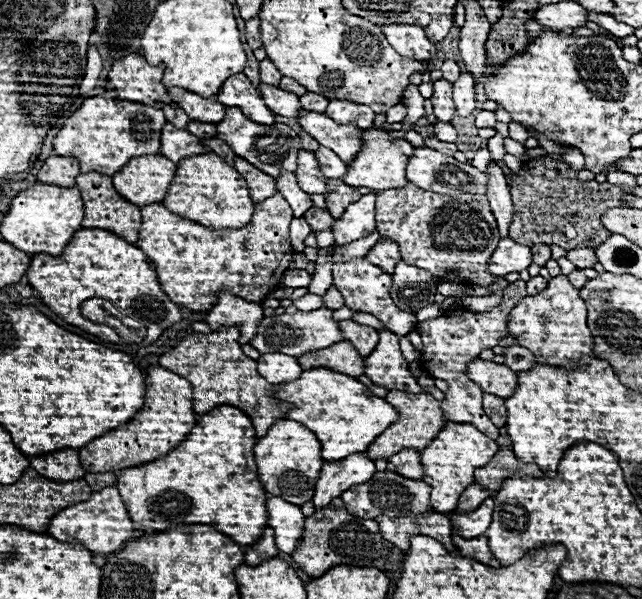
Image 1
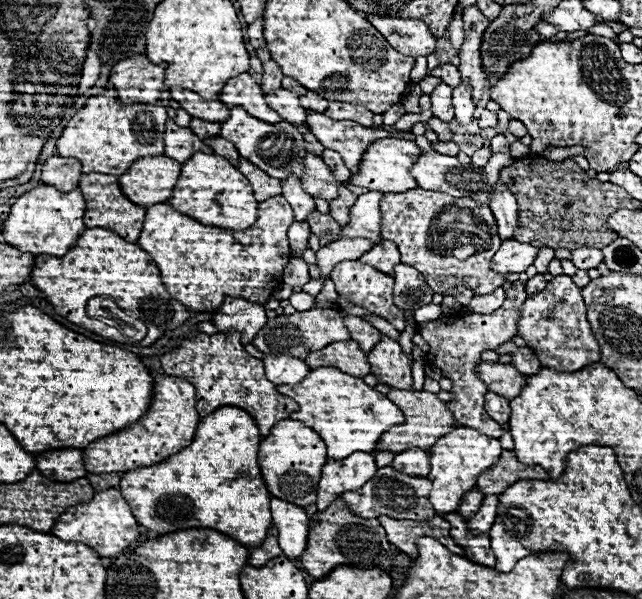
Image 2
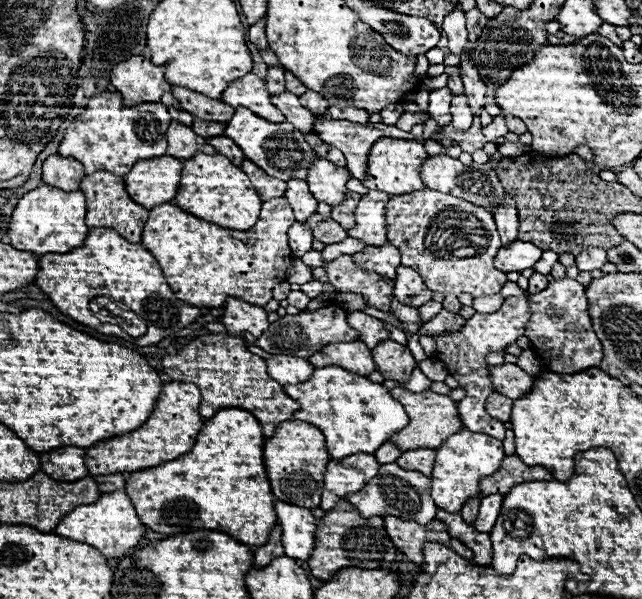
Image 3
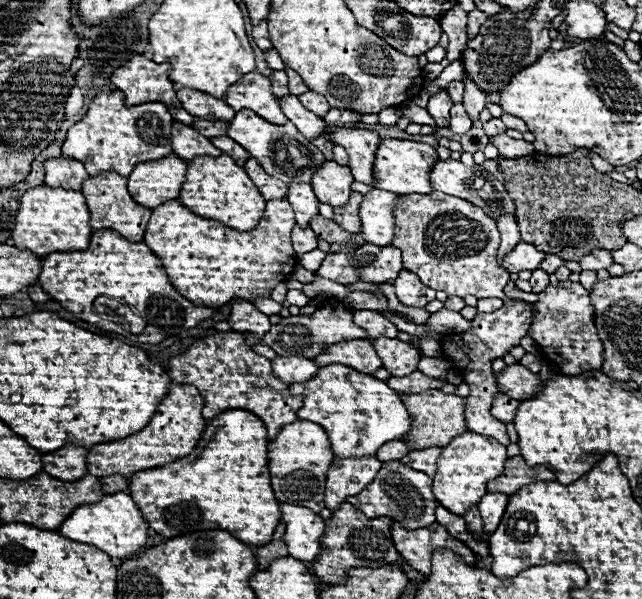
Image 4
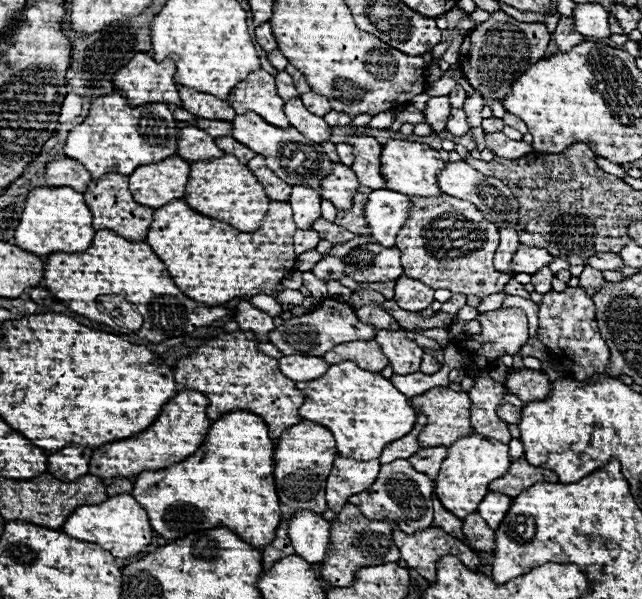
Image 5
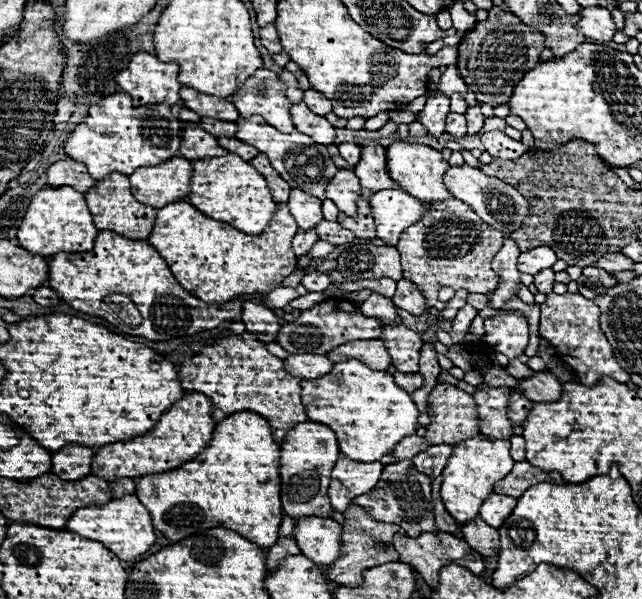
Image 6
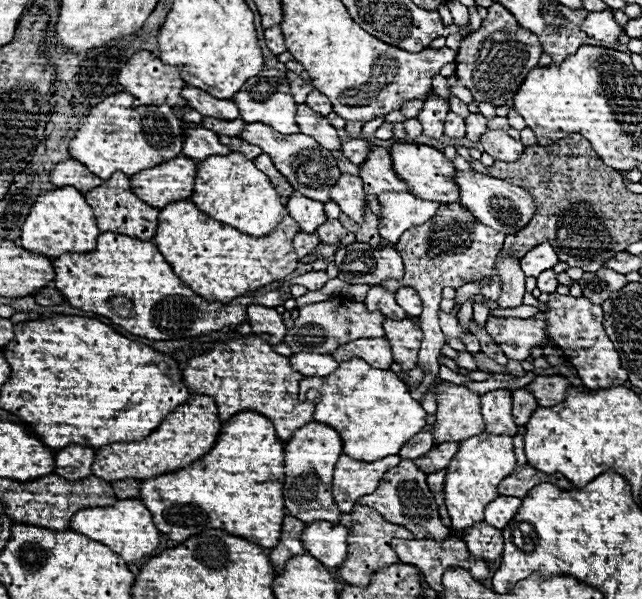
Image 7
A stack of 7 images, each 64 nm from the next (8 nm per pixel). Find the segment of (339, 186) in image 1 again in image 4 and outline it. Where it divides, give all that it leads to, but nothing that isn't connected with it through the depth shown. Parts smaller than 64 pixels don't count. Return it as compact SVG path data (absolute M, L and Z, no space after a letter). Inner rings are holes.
M354 192L354 194L350 196L348 206L344 206L344 208L334 208L334 222L338 222L340 226L344 226L344 230L348 230L348 232L352 232L352 234L362 232L362 222L360 222L360 218L358 218L358 210L360 210L362 200L364 200L364 194Z

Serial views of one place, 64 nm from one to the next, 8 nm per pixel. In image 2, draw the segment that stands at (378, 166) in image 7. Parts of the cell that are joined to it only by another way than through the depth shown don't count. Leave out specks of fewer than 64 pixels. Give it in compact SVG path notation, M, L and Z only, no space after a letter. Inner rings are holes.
M308 112L308 130L324 144L324 148L338 150L350 172L358 172L360 162L368 146L378 138L392 137L392 133L380 128L356 126L356 122L336 122L324 114Z

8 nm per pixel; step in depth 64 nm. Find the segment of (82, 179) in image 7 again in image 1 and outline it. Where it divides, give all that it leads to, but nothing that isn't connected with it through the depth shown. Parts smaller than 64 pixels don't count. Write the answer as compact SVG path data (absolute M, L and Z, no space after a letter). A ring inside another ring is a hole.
M50 156L38 172L38 180L44 184L54 184L60 188L74 188L76 176L80 174L80 164L76 158Z

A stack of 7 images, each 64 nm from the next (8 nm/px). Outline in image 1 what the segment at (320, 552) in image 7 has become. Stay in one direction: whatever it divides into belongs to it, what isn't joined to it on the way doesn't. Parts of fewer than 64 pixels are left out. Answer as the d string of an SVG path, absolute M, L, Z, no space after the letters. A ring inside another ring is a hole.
M270 496L266 500L266 506L270 516L268 526L272 526L276 532L278 550L284 554L292 554L302 540L306 516L302 514L300 506L292 506L290 502L284 502L282 498Z

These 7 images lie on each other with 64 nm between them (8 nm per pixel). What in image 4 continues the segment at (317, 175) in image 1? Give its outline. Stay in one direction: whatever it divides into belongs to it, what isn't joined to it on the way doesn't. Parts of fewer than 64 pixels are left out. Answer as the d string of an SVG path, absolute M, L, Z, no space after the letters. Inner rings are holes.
M324 162L320 170L316 170L316 178L312 180L312 188L320 202L330 204L334 208L346 206L352 194L352 172L348 166L340 166L336 162Z

